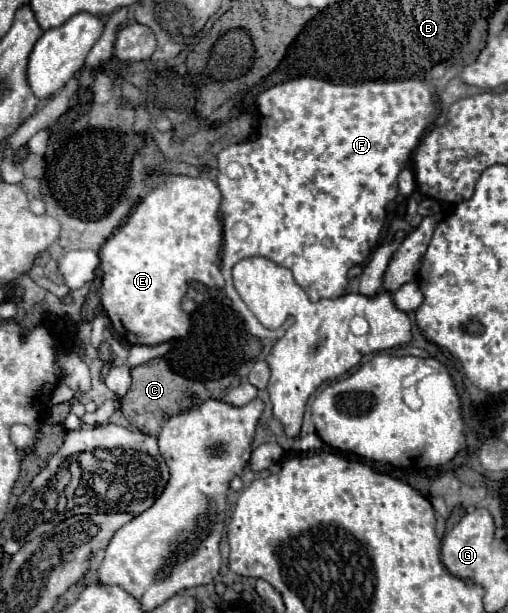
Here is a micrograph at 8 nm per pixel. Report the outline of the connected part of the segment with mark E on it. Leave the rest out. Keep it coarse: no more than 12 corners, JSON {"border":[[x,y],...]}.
{"border":[[156,177],[100,249],[130,345],[182,339],[192,281],[224,287],[220,189]]}

